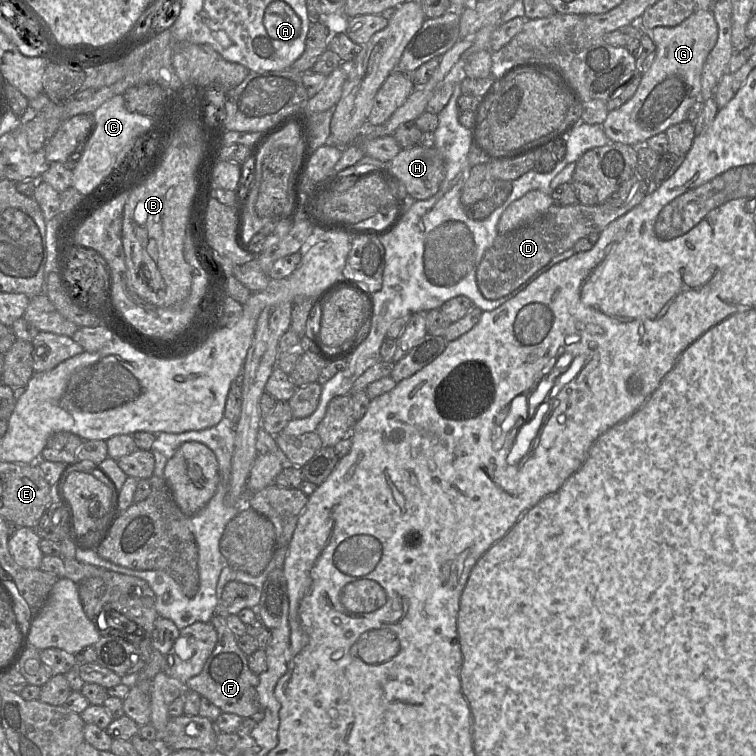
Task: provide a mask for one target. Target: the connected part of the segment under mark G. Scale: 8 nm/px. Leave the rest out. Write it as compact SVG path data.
M698 11L674 27L655 27L650 36L655 44L652 64L641 74L634 95L619 108L609 111L602 123L610 142L635 147L644 145L648 138L686 120L691 106L702 100L702 69L718 38L718 26L712 11Z

